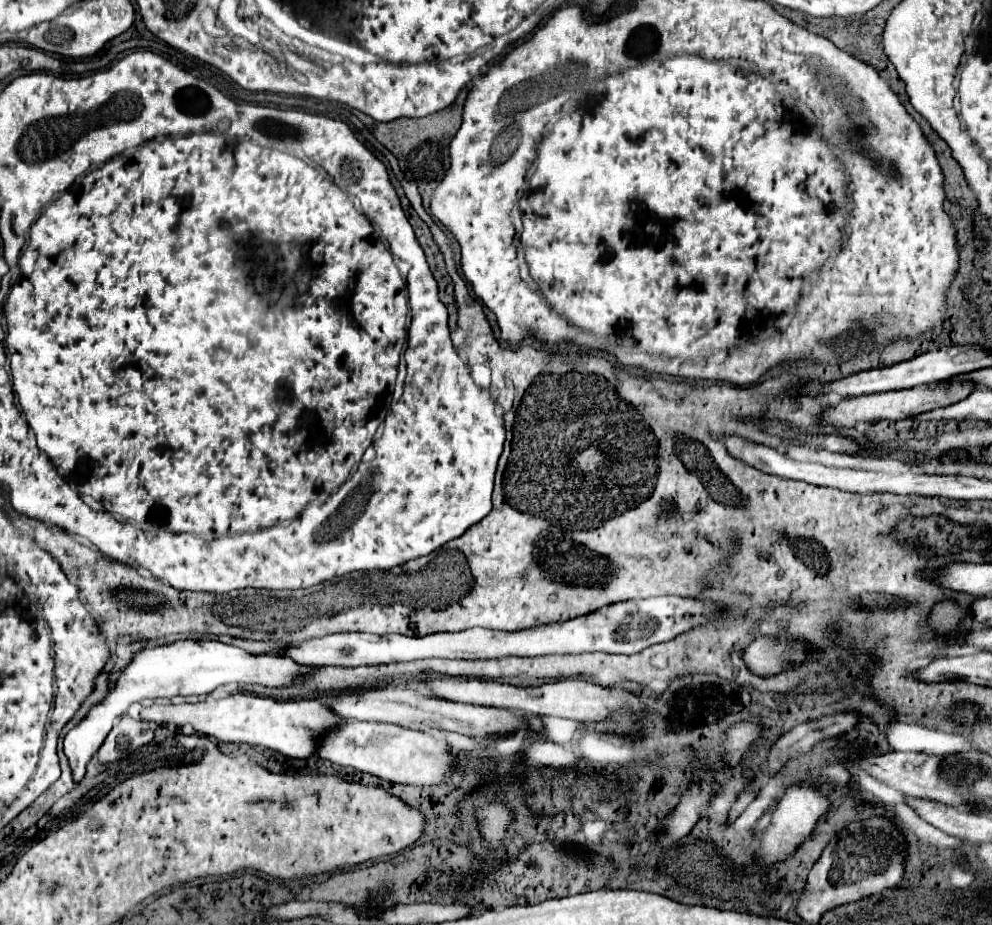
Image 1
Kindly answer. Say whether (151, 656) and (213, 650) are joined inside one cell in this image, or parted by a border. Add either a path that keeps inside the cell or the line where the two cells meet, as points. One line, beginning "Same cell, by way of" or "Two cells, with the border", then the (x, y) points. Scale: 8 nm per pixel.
Same cell, by way of (183, 664)

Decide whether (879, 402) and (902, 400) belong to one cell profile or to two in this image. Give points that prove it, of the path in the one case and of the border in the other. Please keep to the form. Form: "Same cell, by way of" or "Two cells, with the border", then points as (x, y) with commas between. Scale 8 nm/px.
Same cell, by way of (890, 397)

